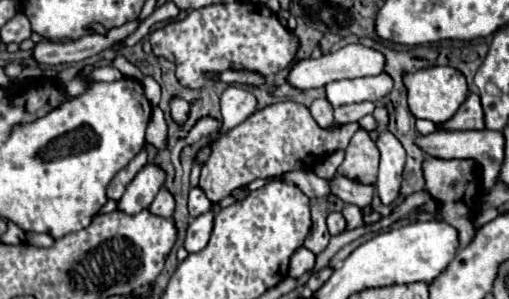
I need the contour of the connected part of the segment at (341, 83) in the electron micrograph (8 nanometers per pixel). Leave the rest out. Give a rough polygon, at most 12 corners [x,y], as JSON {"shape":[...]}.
{"shape":[[390,74],[336,80],[326,98],[336,108],[380,102],[394,88]]}

